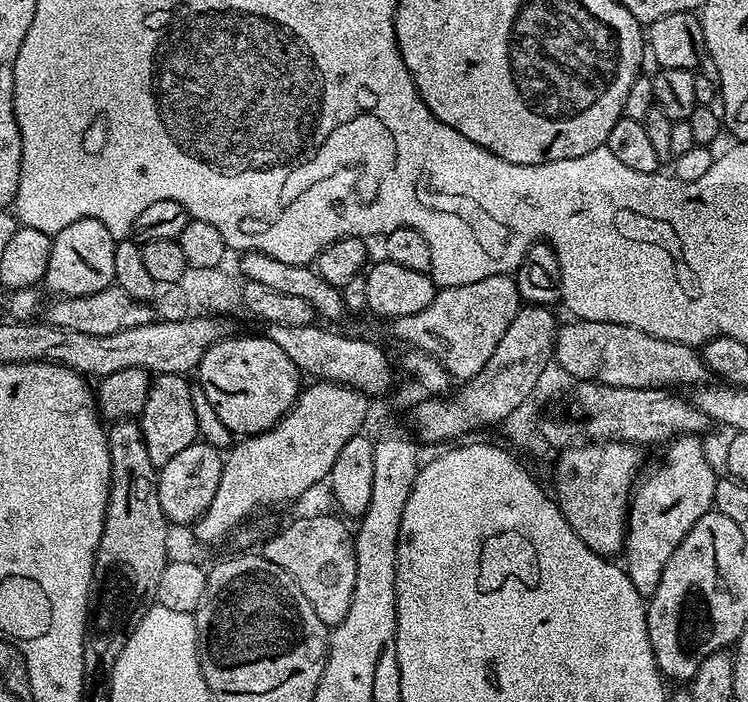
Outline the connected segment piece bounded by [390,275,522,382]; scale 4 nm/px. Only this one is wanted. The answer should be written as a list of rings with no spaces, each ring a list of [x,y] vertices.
[[[511,275],[491,276],[478,282],[466,282],[466,286],[439,289],[426,310],[391,321],[390,328],[404,346],[438,358],[453,381],[463,382],[474,378],[474,374],[486,366],[490,354],[494,354],[494,346],[502,342],[506,326],[510,326],[521,307],[515,279]]]

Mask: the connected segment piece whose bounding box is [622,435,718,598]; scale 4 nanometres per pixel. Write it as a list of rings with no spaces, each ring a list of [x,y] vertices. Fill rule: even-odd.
[[[679,435],[665,447],[664,461],[635,485],[634,495],[626,517],[626,535],[622,549],[623,567],[628,573],[630,582],[634,582],[634,590],[645,598],[651,598],[654,590],[658,590],[658,582],[662,582],[662,570],[666,562],[670,562],[670,554],[678,550],[682,538],[690,534],[690,530],[704,515],[713,511],[715,502],[715,486],[718,472],[708,465],[708,456],[704,453],[703,439],[699,435]]]

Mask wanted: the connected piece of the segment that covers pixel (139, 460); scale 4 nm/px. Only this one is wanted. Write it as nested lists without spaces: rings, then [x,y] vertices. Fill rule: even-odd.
[[[132,418],[120,419],[115,421],[107,429],[107,433],[108,449],[110,450],[110,466],[112,467],[112,485],[108,488],[108,505],[106,506],[106,514],[104,515],[104,529],[102,530],[102,538],[98,542],[96,561],[94,562],[94,570],[92,571],[92,591],[88,601],[88,630],[84,633],[84,674],[88,678],[92,678],[92,676],[107,677],[111,673],[118,654],[122,654],[122,646],[128,640],[130,626],[135,625],[136,621],[140,619],[142,609],[155,601],[158,582],[162,579],[162,570],[168,565],[170,559],[170,553],[168,553],[168,528],[170,521],[164,516],[162,502],[158,498],[158,468],[157,465],[150,462],[150,453],[146,450],[146,438],[142,438],[140,425]]]

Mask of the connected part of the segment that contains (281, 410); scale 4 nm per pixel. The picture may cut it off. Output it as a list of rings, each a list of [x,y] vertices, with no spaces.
[[[267,334],[238,336],[219,340],[206,350],[198,369],[198,382],[218,418],[233,434],[243,438],[273,428],[294,407],[302,391],[302,373],[286,358],[282,346]]]

